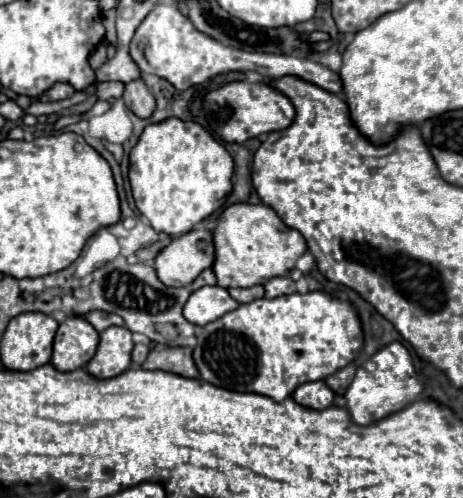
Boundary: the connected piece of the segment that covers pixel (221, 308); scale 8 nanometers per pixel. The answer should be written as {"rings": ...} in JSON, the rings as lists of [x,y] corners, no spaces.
{"rings":[[[202,286],[200,290],[190,294],[190,298],[184,306],[184,318],[192,324],[204,326],[236,308],[238,308],[238,302],[228,294],[226,288]]]}

